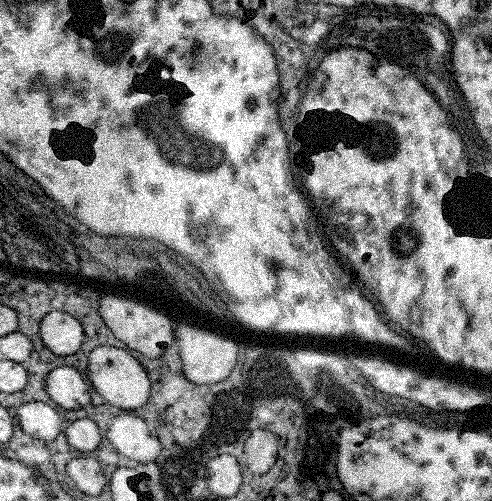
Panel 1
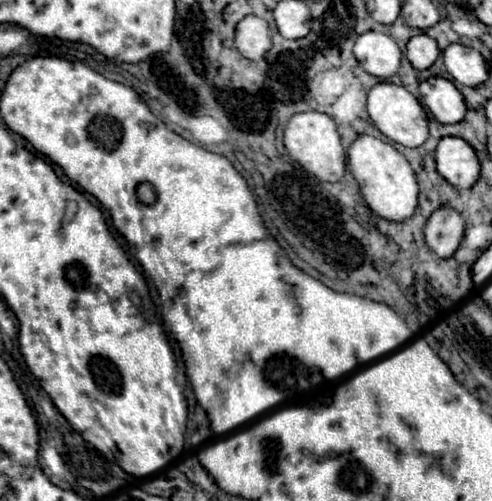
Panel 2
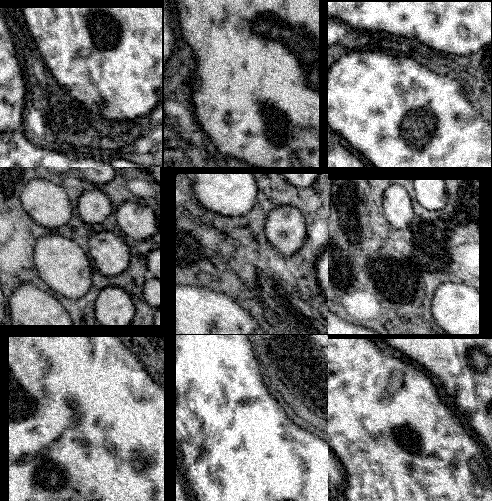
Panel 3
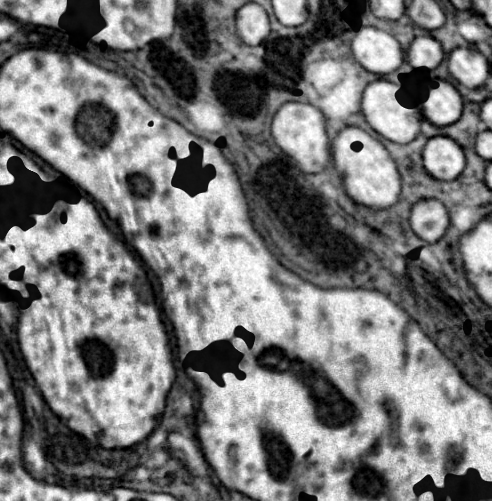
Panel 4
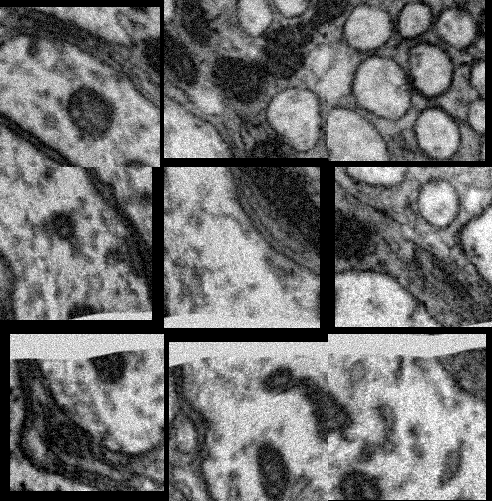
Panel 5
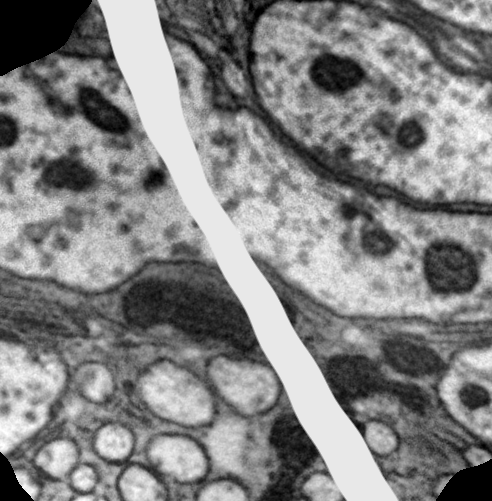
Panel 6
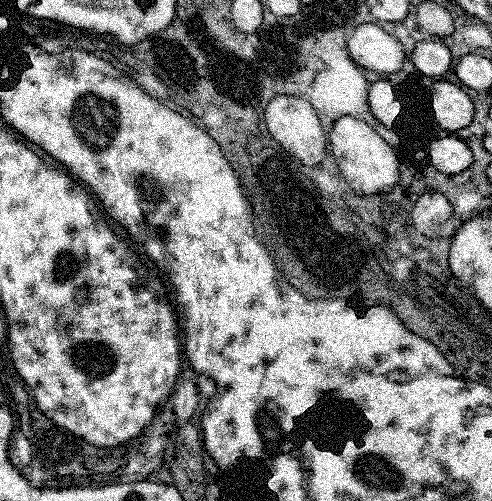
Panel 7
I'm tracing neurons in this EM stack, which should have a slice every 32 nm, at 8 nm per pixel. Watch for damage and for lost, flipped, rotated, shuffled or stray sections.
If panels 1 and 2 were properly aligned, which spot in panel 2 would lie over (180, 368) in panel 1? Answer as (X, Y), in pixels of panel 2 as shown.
(340, 126)

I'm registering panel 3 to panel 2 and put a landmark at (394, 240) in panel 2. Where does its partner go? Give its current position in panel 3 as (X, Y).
(232, 236)

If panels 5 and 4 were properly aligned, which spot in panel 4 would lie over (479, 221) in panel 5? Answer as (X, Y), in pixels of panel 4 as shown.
(467, 235)

